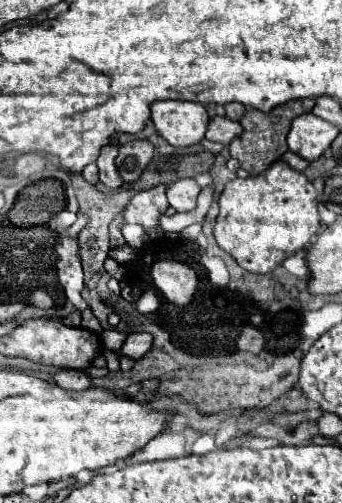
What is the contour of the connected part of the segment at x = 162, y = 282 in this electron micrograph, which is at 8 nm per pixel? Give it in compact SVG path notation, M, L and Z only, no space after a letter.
M164 259L154 263L152 267L152 281L158 291L178 307L184 307L192 301L192 295L198 285L196 271L186 263Z

